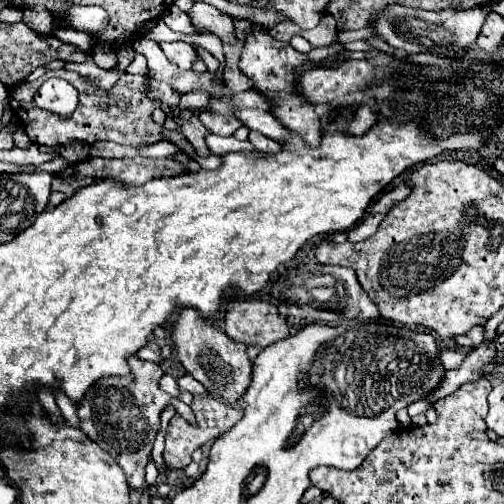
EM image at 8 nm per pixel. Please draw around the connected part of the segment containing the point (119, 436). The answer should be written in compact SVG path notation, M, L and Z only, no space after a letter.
M138 356L130 358L132 372L126 378L102 378L98 386L92 386L86 392L86 398L78 404L80 430L90 436L102 450L106 450L124 470L130 488L144 490L146 488L146 464L152 456L152 444L160 432L160 414L166 406L174 406L176 414L186 418L190 424L196 424L194 412L190 406L180 402L178 398L160 390L158 380L164 374L160 366L152 362L144 362Z

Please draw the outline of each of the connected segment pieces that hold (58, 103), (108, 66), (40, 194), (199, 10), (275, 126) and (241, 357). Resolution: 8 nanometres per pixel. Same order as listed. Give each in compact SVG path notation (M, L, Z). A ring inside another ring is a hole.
M48 78L36 92L34 104L60 118L70 118L78 104L78 92L66 80Z
M96 44L96 46L92 48L92 58L94 58L96 66L100 66L100 68L104 68L104 70L114 70L114 68L118 68L118 56L116 56L116 52L114 52L112 48L104 46L104 44Z
M36 170L36 172L22 172L11 175L18 184L26 186L34 200L36 200L36 212L44 212L46 204L48 204L48 198L50 198L50 186L52 186L52 180L54 176L50 172L42 172L42 170Z
M196 2L190 10L190 20L194 24L196 30L210 30L222 38L226 38L226 42L230 42L234 38L234 28L232 28L232 18L228 14L222 14L220 10L216 10L210 4L204 2Z
M236 110L234 114L250 130L258 130L272 140L284 142L290 136L290 130L284 124L280 124L278 118L274 118L274 114L266 114L262 110Z
M182 310L174 322L172 340L182 366L194 376L212 396L226 404L236 404L252 382L252 362L246 356L246 346L230 342L226 334L202 318L198 310Z

